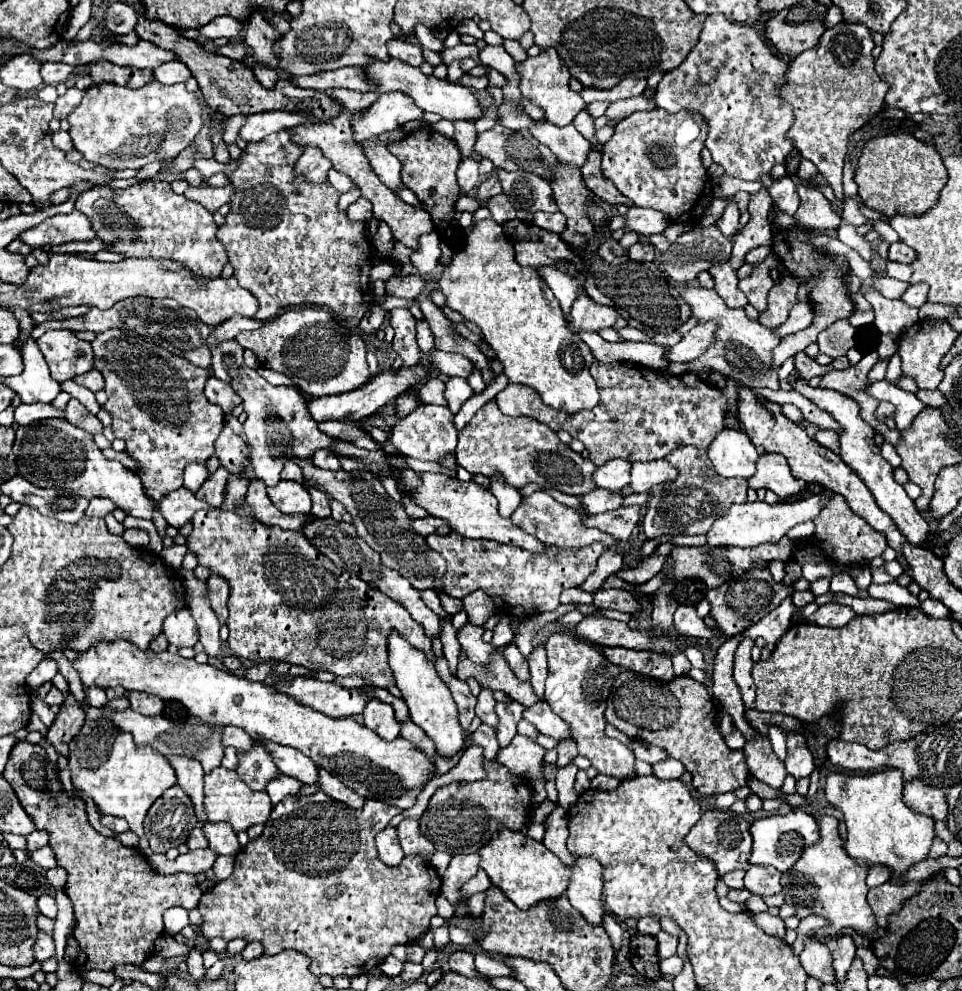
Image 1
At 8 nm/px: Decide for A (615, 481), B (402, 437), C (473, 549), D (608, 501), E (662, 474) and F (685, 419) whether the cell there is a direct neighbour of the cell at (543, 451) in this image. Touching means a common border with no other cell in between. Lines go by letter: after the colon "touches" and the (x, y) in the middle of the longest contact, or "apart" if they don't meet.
A: touches (592, 478)
B: touches (457, 441)
C: apart
D: touches (587, 493)
E: apart
F: touches (525, 416)

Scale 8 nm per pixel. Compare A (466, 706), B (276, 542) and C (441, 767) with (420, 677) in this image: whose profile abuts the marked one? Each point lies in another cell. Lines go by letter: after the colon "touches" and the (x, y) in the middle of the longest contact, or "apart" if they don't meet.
A: touches (452, 696)
B: touches (406, 641)
C: touches (447, 757)

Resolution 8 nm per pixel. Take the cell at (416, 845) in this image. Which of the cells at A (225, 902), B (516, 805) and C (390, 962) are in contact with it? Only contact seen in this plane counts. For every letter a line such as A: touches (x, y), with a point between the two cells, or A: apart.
A: touches (417, 856)
B: touches (424, 836)
C: apart

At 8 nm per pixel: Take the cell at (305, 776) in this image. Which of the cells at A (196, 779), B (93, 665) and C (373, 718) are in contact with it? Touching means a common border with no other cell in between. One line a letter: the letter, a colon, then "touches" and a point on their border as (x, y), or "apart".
A: apart
B: touches (294, 749)
C: apart

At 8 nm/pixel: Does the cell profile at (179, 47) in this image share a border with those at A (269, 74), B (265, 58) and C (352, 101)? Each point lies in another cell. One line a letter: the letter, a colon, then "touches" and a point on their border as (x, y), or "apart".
A: touches (260, 82)
B: touches (246, 65)
C: touches (337, 100)

